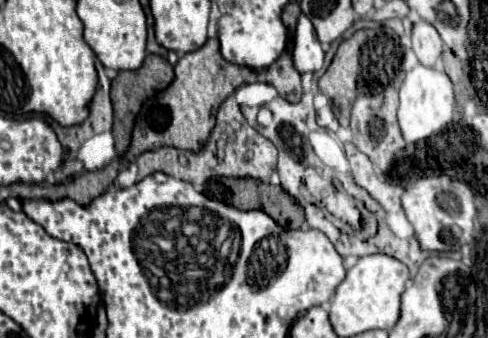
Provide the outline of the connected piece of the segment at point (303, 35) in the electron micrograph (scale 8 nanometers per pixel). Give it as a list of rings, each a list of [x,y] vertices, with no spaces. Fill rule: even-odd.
[[[298,16],[292,58],[294,58],[294,66],[300,74],[316,72],[322,68],[324,50],[322,50],[320,42],[316,40],[316,32],[312,28],[312,22],[306,16]]]

